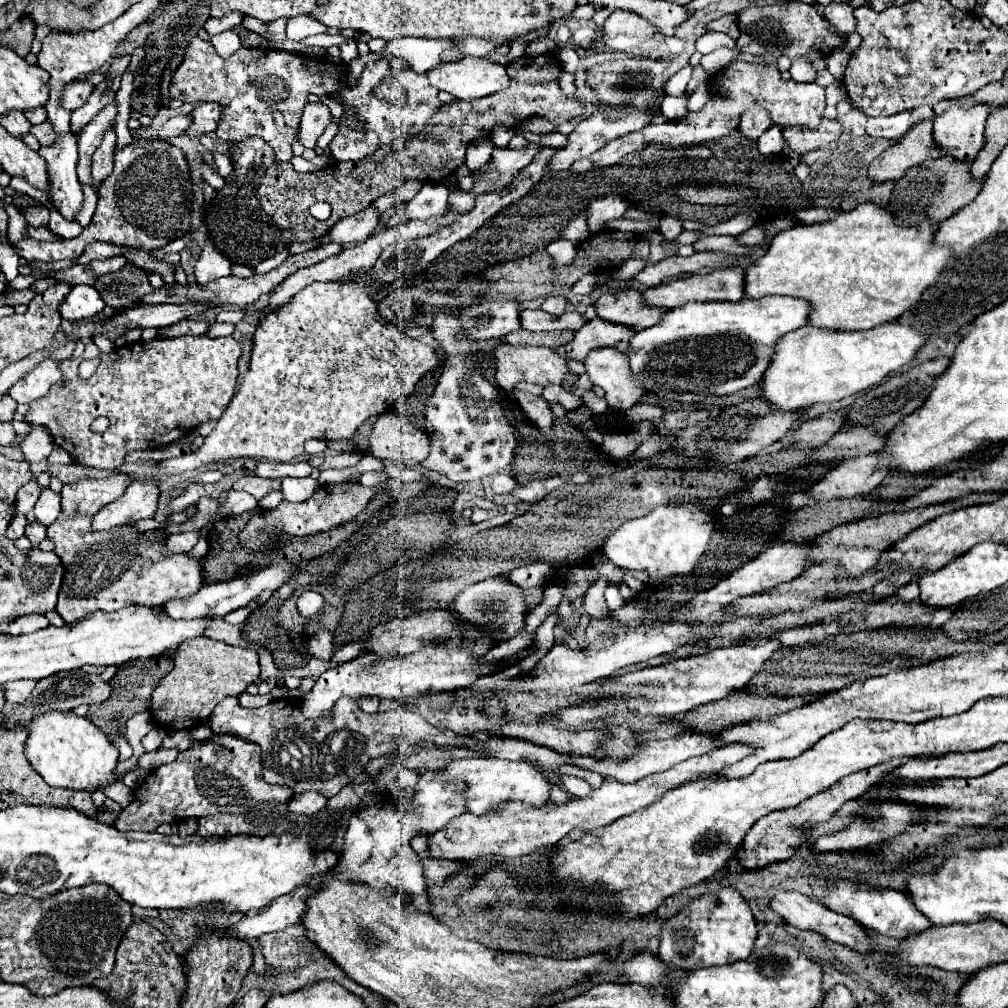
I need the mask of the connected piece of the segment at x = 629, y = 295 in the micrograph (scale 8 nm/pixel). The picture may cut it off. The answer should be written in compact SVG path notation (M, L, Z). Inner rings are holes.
M639 289L603 293L595 301L595 311L597 317L601 317L603 321L627 325L633 331L641 331L659 323L661 315L667 313L667 309L647 307Z

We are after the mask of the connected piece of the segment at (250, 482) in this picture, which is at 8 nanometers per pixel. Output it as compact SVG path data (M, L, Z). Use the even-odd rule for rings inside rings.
M249 475L249 477L241 477L233 483L235 491L247 491L251 493L255 499L261 499L263 495L267 495L269 491L277 491L281 489L281 479L263 479L257 475Z

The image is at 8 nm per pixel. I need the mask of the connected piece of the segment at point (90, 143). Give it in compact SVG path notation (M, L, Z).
M113 101L113 105L107 105L101 113L97 113L97 117L93 117L93 121L89 121L89 125L79 135L77 175L79 181L85 185L91 183L91 155L99 147L105 131L111 129L111 125L115 123L115 117L117 117L117 101Z

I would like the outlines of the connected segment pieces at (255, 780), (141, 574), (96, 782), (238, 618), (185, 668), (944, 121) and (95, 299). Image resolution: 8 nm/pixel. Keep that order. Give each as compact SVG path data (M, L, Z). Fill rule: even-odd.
M213 735L203 745L179 753L173 763L151 771L137 787L135 799L121 811L115 829L121 831L155 831L163 823L179 819L201 819L217 813L247 813L249 807L277 801L289 803L293 791L283 785L269 785L261 777L261 749L255 743L241 741L233 735Z
M61 513L47 529L47 537L55 543L55 553L65 567L57 613L67 623L95 611L117 611L125 605L163 605L173 597L187 597L203 587L201 559L191 559L187 553L163 557L165 543L141 539L143 533L133 529L135 521L101 533L91 533L89 525L91 517L77 515L69 519Z
M47 711L37 715L29 725L25 755L33 769L49 781L51 787L97 791L117 781L117 749L101 729L97 729L87 717L79 717L73 711Z
M260 601L251 602L244 608L239 608L231 613L228 613L223 619L233 625L241 625L245 622L248 616L259 606Z
M197 637L179 645L173 659L175 667L163 677L153 691L151 715L165 731L183 731L207 719L215 705L225 697L239 697L247 685L259 681L259 661L253 649L233 647L207 637Z
M975 105L969 109L951 107L933 121L933 141L943 155L955 157L955 161L971 163L983 147L983 131L989 115L987 105Z
M75 285L69 291L69 297L61 301L59 313L67 321L81 321L81 319L93 319L97 313L101 313L105 307L103 299L91 285Z

